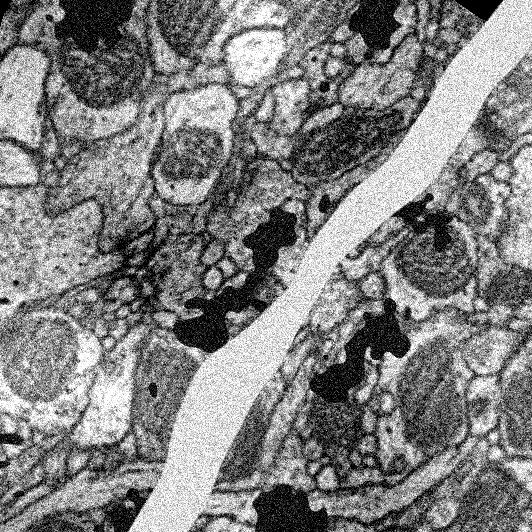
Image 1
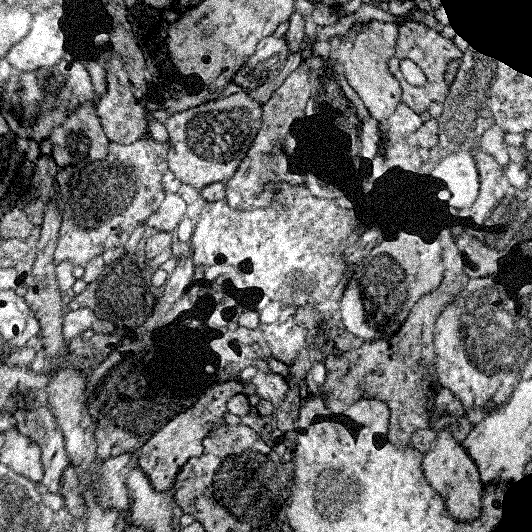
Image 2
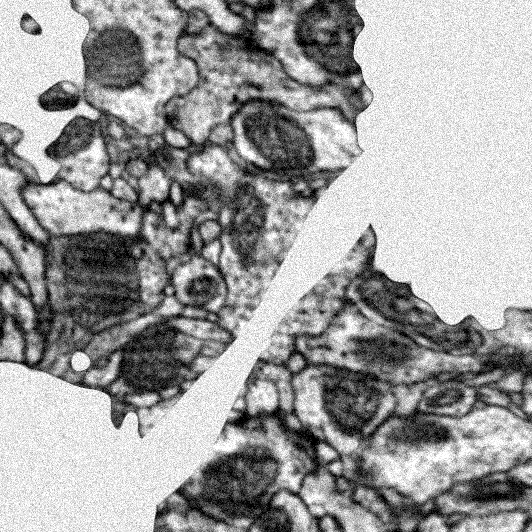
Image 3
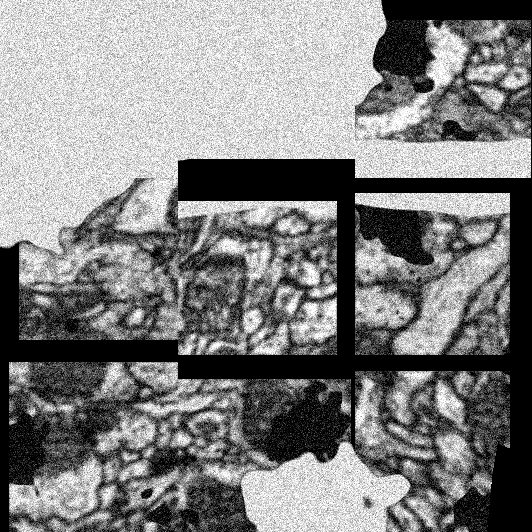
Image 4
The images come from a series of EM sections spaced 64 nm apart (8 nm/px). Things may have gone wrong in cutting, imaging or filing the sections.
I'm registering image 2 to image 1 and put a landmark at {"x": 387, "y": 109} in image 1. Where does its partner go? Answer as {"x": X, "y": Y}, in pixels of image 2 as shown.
{"x": 343, "y": 76}

